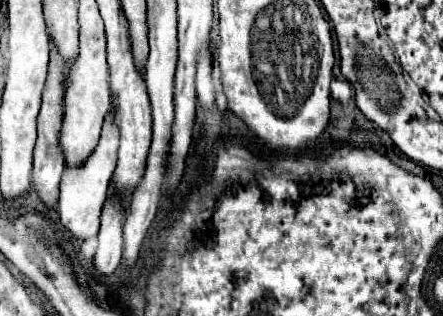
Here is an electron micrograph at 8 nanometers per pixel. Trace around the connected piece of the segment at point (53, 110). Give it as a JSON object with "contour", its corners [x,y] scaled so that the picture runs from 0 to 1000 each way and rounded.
{"contour":[[[115,152],[115,196],[111,196],[111,241],[106,241],[106,266],[102,266],[102,291],[97,291],[97,329],[93,329],[93,354],[84,373],[84,462],[79,462],[79,500],[74,500],[74,595],[88,620],[88,633],[106,652],[106,658],[129,658],[129,614],[133,614],[133,576],[138,576],[138,551],[147,538],[142,525],[142,494],[138,494],[138,468],[133,468],[133,418],[138,418],[138,329],[142,329],[142,291],[138,291],[138,203],[142,190],[133,184],[133,171]]]}

